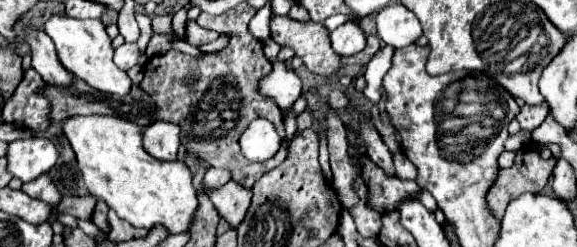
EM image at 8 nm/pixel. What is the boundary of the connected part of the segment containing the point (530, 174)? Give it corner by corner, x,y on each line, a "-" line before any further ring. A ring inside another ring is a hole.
530,146
520,150
516,154
514,166
508,170
500,170
496,182
490,186
490,192
486,194
486,202
492,216
496,220
502,220
510,200
514,200
524,192
530,192
530,194
542,192
554,164
556,164
556,158
542,160
538,150

